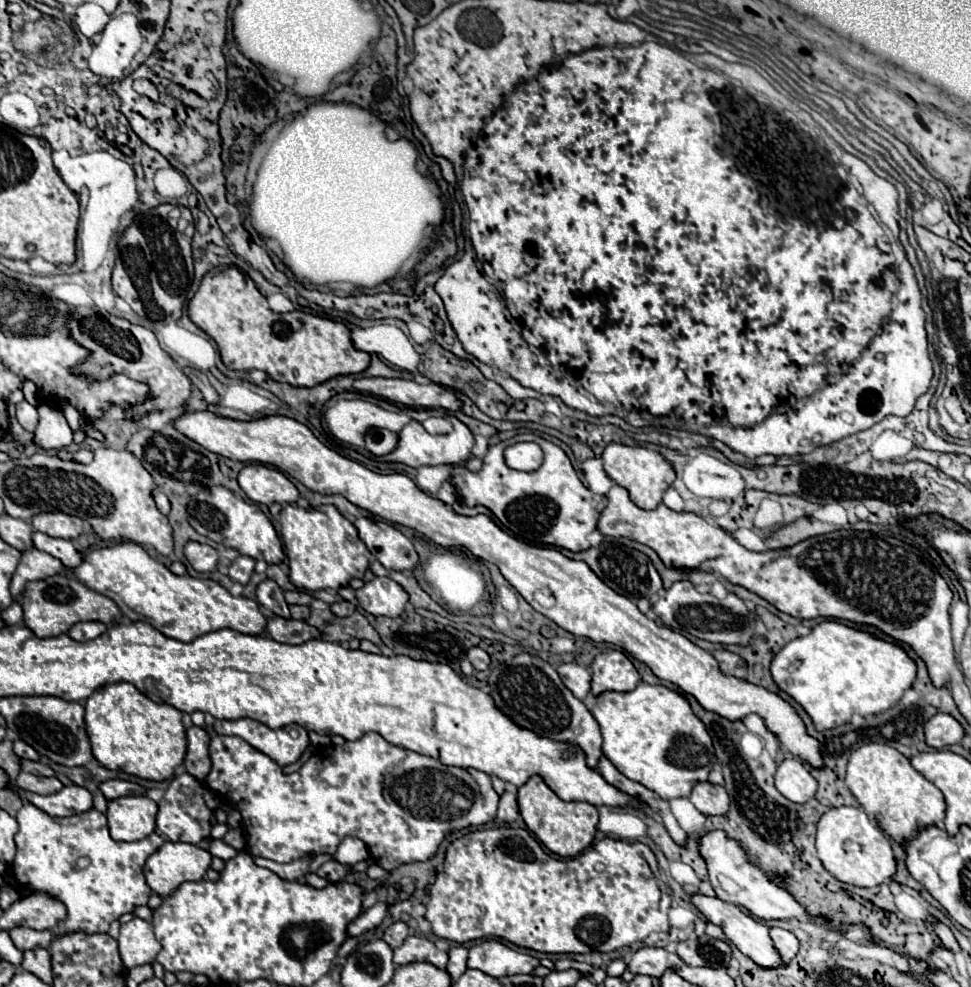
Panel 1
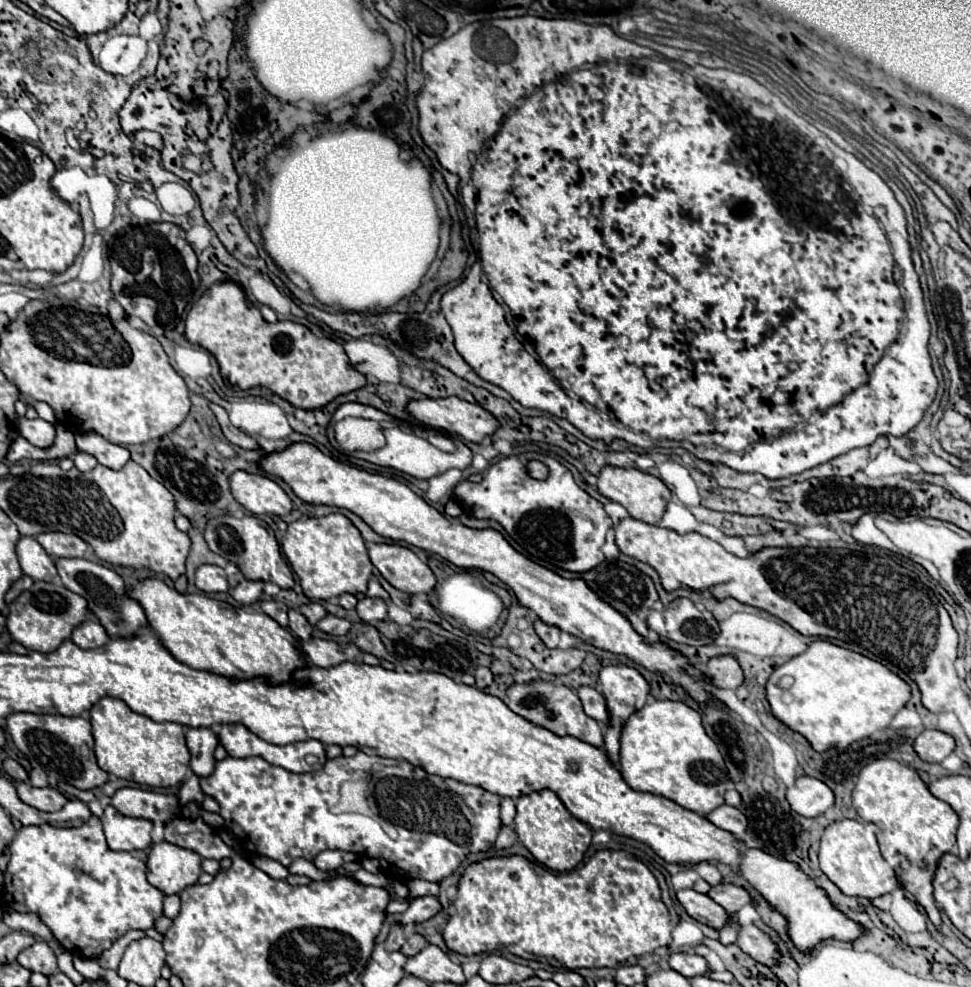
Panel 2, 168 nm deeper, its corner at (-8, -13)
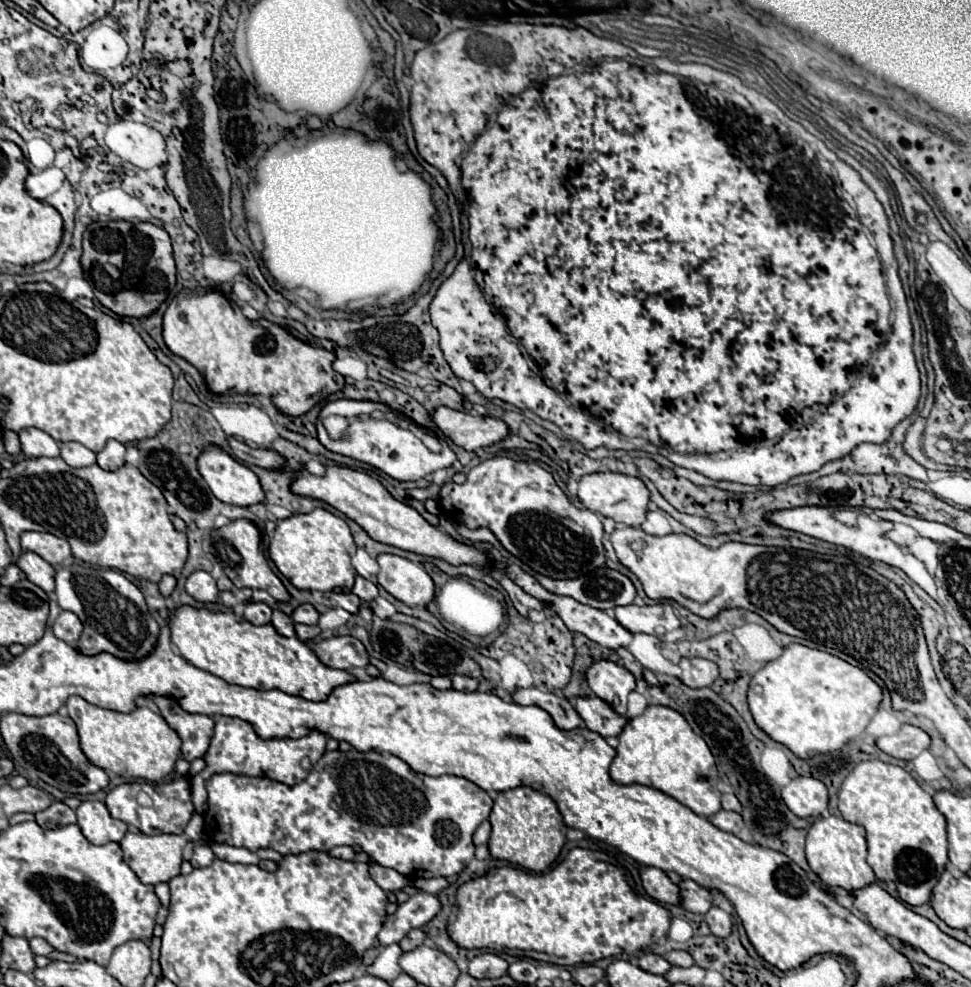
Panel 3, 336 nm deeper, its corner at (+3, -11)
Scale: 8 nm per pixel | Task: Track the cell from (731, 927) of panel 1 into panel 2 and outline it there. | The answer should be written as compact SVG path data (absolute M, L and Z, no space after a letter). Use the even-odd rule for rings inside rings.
M686 888L686 890L678 890L676 898L684 906L688 916L692 916L694 920L698 920L710 928L720 930L720 926L724 926L724 922L728 922L728 912L722 906L718 906L716 902L712 902L712 898L708 898L706 894Z

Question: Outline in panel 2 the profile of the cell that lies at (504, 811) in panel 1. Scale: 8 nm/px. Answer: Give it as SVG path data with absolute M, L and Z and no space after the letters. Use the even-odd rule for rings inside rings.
M502 828L496 842L494 842L494 848L504 850L504 848L510 848L512 844L516 844L516 832L512 828Z

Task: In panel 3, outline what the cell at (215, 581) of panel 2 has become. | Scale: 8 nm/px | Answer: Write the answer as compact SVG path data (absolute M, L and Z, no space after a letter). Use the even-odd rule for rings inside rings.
M205 570L193 572L185 582L185 590L199 602L215 602L219 598L219 590L215 586L215 580Z

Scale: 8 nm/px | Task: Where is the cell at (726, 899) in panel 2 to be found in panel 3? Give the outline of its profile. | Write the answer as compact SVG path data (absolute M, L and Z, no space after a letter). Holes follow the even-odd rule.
M683 880L679 884L681 888L681 906L689 912L695 914L705 914L711 908L711 896L707 888L701 888L697 882L693 880Z

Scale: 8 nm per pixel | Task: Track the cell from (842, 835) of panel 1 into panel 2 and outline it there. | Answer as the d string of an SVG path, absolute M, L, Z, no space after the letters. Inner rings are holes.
M840 820L826 826L820 842L820 870L848 896L876 898L892 892L898 882L894 870L882 858L876 842L876 824L860 820Z

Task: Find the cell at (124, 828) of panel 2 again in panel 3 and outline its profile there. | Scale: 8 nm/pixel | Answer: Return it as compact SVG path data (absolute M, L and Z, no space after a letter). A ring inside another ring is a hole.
M81 802L77 812L77 824L83 830L85 838L93 844L121 842L121 836L129 830L127 824L113 818L103 802Z

